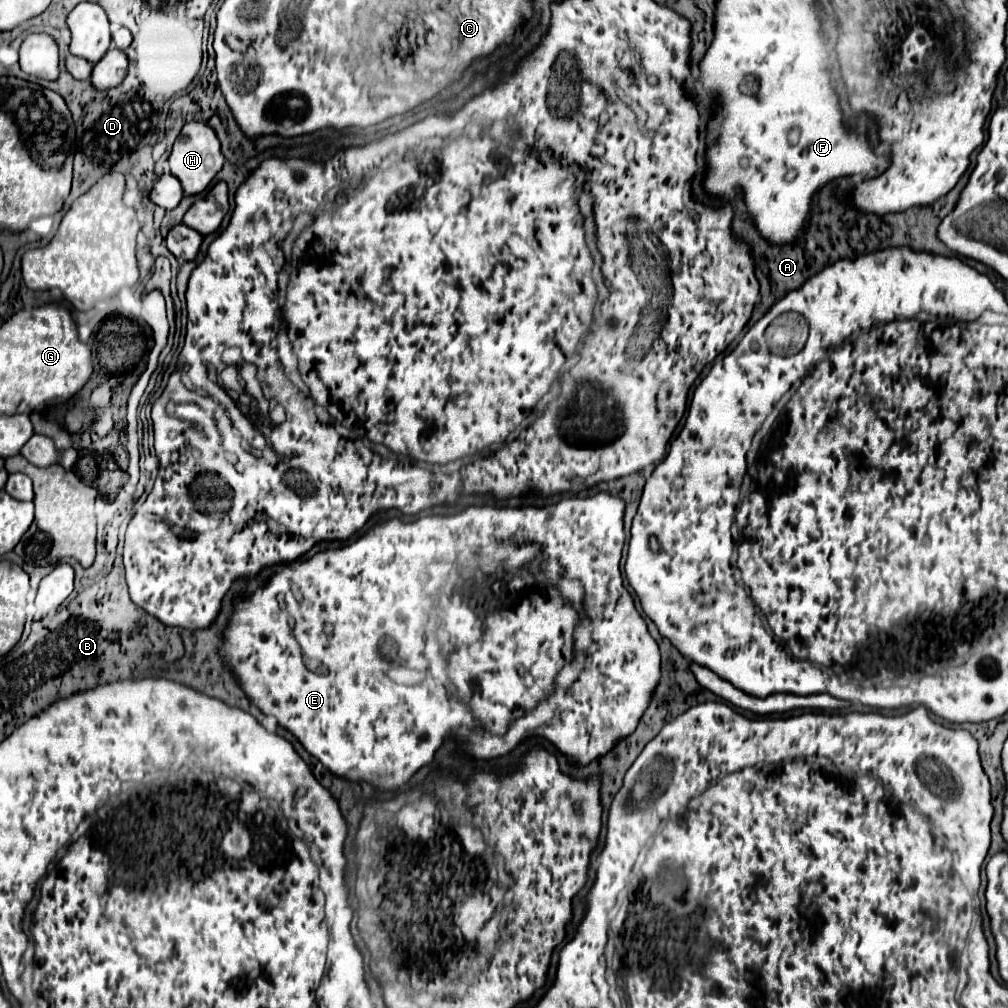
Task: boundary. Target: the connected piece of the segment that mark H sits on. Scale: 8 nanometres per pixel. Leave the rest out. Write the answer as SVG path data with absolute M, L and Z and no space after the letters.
M192 120L192 122L184 124L180 136L176 138L172 154L168 158L168 166L170 166L170 172L182 182L184 194L198 194L198 192L206 190L206 186L212 182L212 178L220 172L224 160L226 158L220 152L220 142L218 142L216 132L208 124Z

